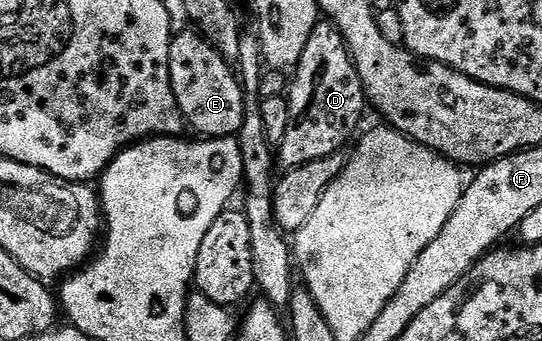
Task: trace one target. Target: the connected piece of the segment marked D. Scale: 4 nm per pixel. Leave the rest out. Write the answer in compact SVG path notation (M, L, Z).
M317 22L294 74L296 79L290 82L286 94L292 107L292 126L278 146L278 162L284 168L341 153L345 149L343 146L351 140L352 133L359 128L360 117L366 107L364 85L356 71L352 53L342 32L333 22Z

